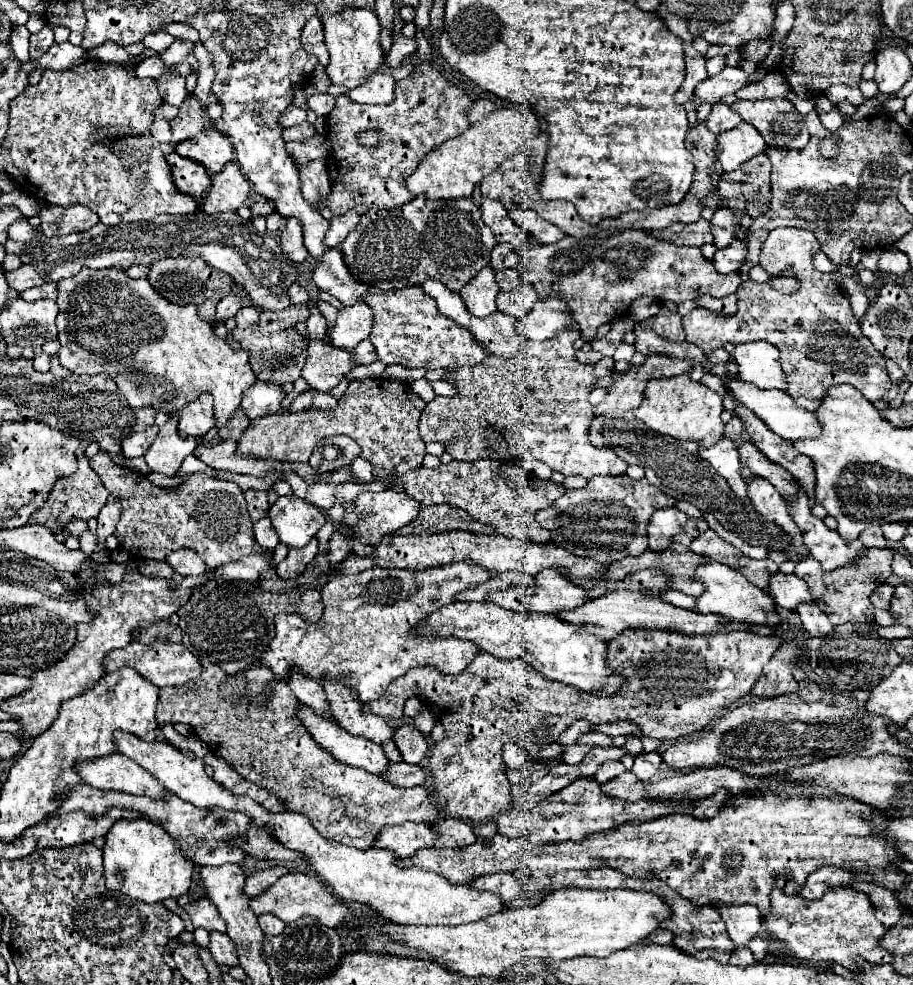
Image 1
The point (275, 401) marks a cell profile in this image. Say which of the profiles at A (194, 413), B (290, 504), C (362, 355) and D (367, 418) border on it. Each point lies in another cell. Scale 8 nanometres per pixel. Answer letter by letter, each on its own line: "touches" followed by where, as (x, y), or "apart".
A: apart
B: apart
C: apart
D: touches (267, 415)

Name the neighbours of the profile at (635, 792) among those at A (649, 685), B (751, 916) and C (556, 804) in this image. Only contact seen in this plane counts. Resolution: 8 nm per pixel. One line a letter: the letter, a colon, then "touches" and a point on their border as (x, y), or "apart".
A: apart
B: apart
C: touches (618, 799)

